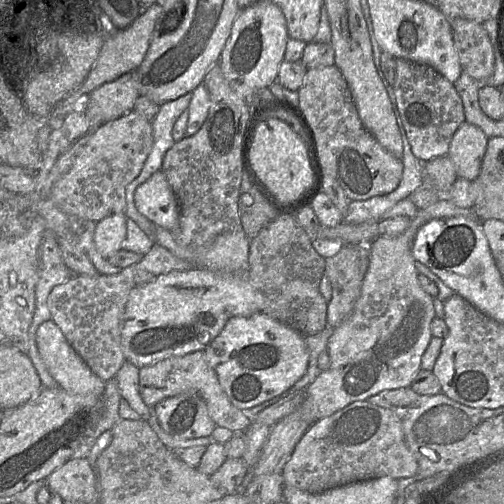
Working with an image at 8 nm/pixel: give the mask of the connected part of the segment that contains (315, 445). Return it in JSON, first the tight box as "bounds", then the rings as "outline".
{"bounds":[282,400,417,493],"outline":[[[362,400],[353,402],[310,425],[285,463],[282,477],[284,485],[319,493],[345,484],[383,476],[397,480],[412,477],[417,470],[417,461],[406,445],[399,417],[390,409],[373,405],[368,400]]]}

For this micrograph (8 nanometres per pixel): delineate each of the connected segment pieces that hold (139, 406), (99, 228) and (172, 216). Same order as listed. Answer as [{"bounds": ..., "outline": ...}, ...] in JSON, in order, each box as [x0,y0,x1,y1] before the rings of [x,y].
[{"bounds":[114,361,149,420],"outline":[[[125,361],[116,372],[114,379],[121,397],[127,400],[131,408],[141,415],[141,419],[147,420],[149,406],[144,403],[140,396],[139,370],[140,368],[133,363]]]},{"bounds":[94,214,127,258],"outline":[[[112,214],[96,222],[94,243],[104,258],[109,258],[121,250],[126,237],[127,217],[125,214]]]},{"bounds":[134,169,178,231],"outline":[[[161,169],[137,187],[134,201],[137,210],[157,227],[178,231],[178,202]]]}]

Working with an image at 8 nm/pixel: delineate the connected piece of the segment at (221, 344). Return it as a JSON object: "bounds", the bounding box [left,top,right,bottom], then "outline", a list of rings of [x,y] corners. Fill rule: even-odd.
{"bounds":[204,313,309,410],"outline":[[[264,313],[230,318],[204,350],[230,402],[241,410],[291,388],[305,374],[309,362],[305,337]]]}

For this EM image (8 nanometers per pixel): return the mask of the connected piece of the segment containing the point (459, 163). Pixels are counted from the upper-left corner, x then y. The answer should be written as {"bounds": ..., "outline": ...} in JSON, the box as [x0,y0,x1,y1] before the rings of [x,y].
{"bounds":[448,121,489,181],"outline":[[[463,121],[453,135],[448,151],[458,178],[472,181],[477,179],[488,140],[489,138],[479,127]]]}

